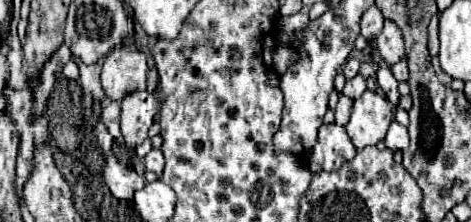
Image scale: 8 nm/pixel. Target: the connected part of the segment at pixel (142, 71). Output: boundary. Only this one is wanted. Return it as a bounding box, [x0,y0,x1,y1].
[101,47,147,101]

